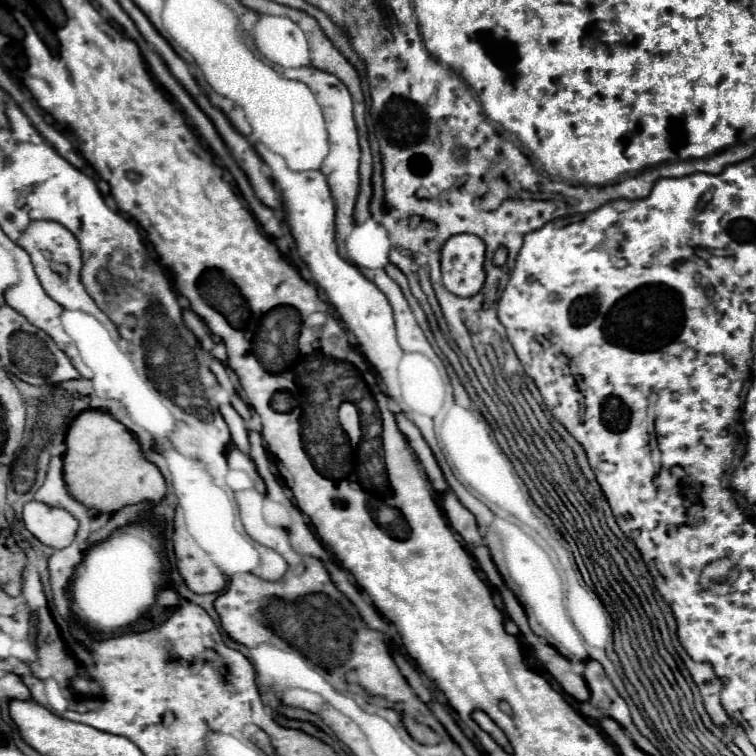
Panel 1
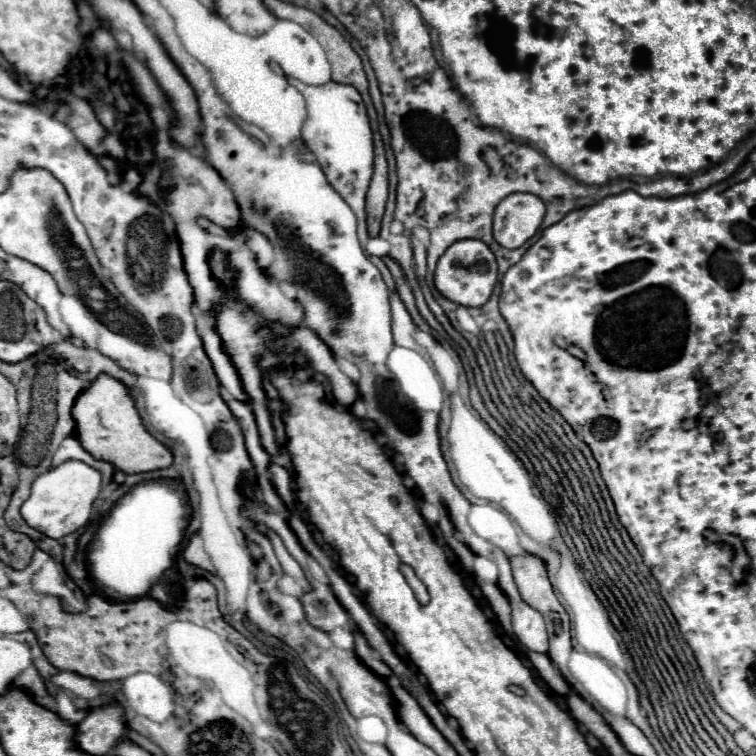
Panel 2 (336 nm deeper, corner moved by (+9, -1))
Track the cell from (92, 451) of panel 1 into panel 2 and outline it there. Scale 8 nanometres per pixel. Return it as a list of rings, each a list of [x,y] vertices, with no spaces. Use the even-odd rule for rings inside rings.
[[[106,374],[98,376],[92,382],[92,386],[78,396],[72,408],[72,418],[76,422],[76,436],[82,448],[94,458],[110,462],[116,470],[124,474],[164,470],[172,464],[170,450],[158,440],[154,440],[142,426],[142,420],[134,408],[128,388]]]

